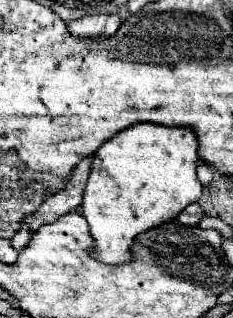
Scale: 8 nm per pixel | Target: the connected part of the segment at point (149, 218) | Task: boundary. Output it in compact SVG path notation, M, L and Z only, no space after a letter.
M136 124L104 142L94 154L82 198L82 216L94 240L92 258L110 266L130 262L134 258L132 242L138 234L174 222L188 204L198 202L202 186L196 176L196 164L196 136L182 128Z

